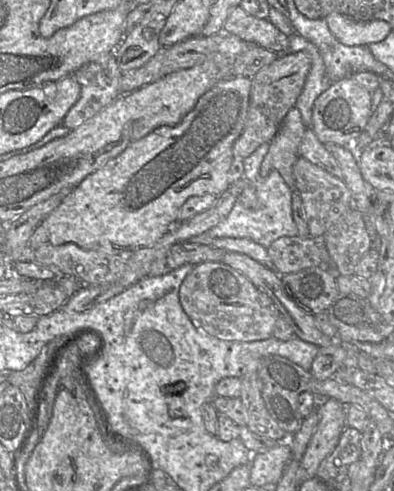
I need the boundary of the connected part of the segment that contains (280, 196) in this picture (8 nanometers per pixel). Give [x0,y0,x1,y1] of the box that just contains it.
[207,142,298,248]

